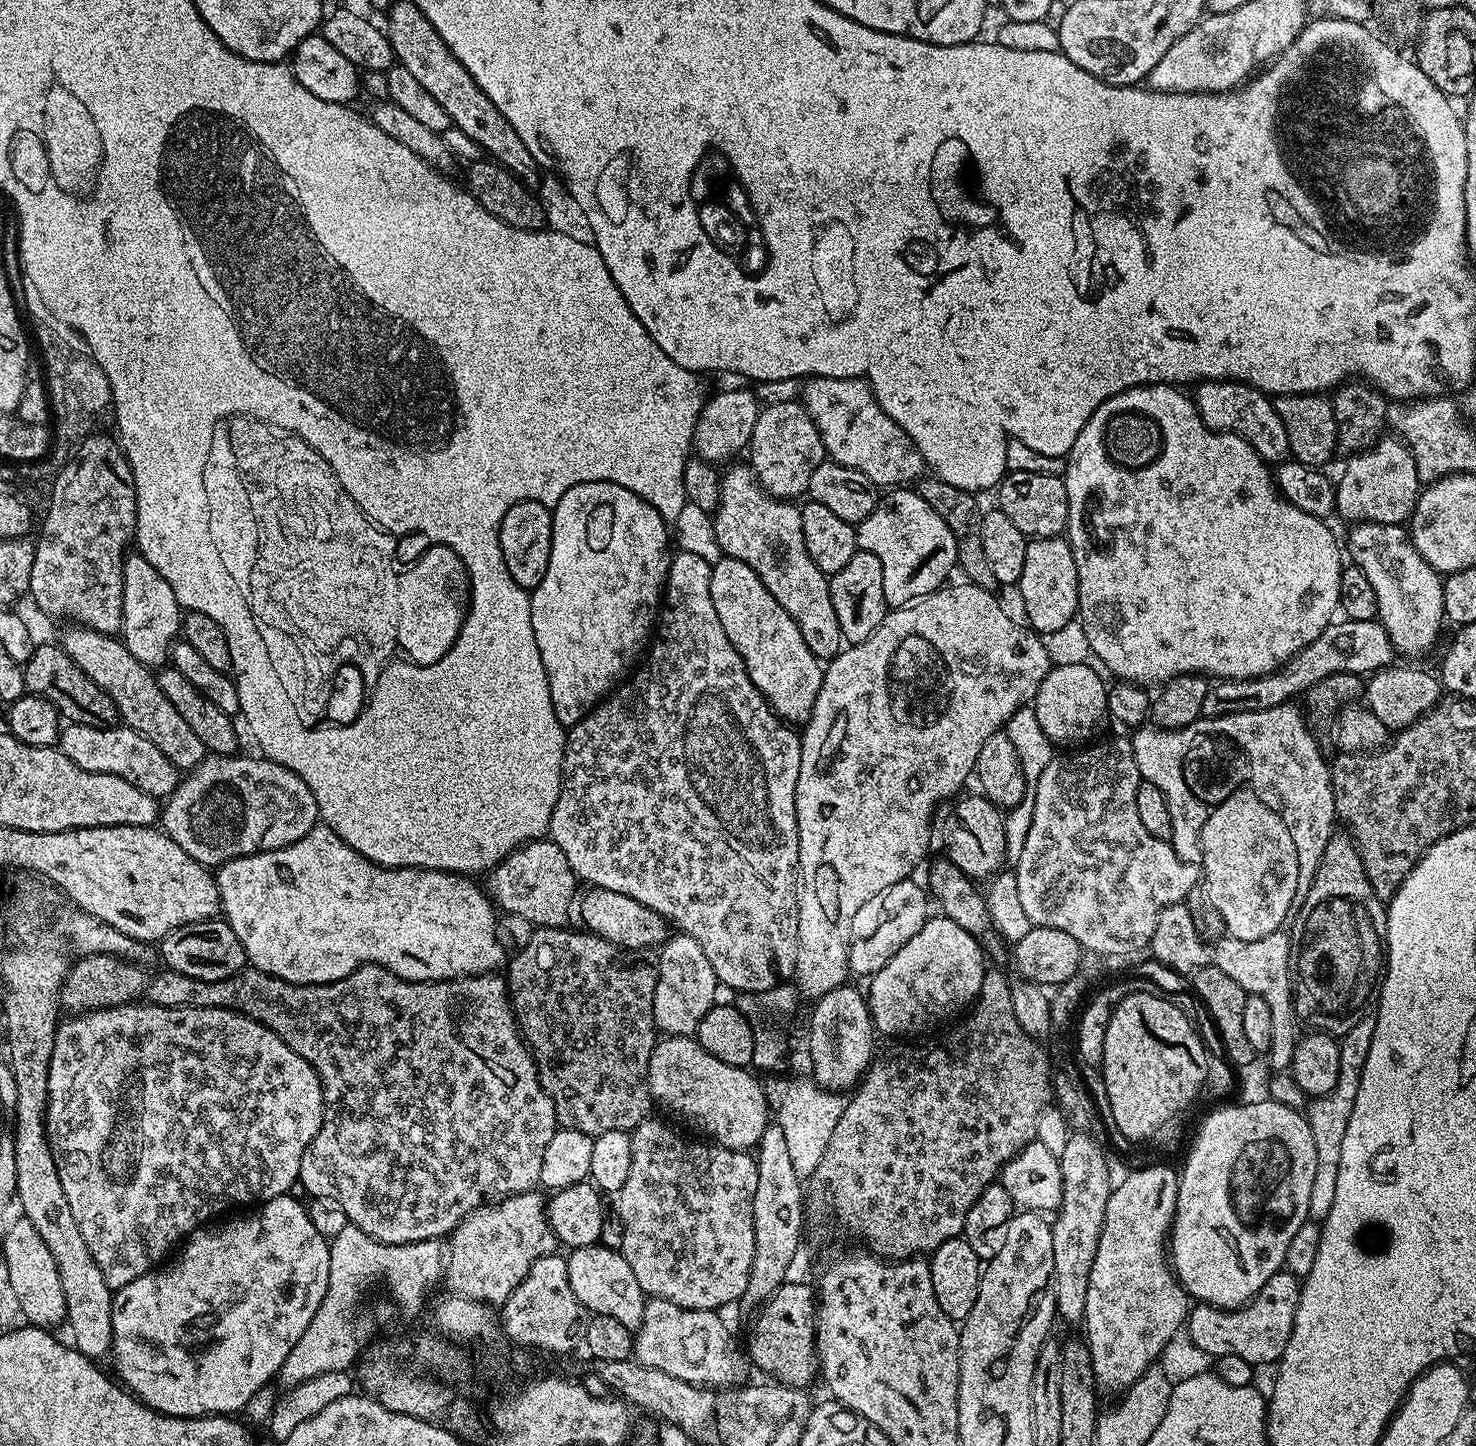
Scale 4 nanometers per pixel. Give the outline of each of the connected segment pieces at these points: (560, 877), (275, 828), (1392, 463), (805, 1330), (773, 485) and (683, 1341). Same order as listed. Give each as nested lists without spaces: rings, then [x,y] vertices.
[[[551,838],[531,840],[514,849],[487,873],[486,879],[485,889],[502,912],[504,910],[520,920],[529,920],[532,926],[542,928],[562,928],[569,923],[568,911],[571,908],[573,911],[578,896],[578,877],[566,854],[558,850]]]
[[[207,755],[198,767],[181,779],[161,809],[163,831],[186,854],[207,868],[217,868],[234,858],[259,851],[285,848],[304,837],[320,820],[314,794],[298,774],[264,756],[250,758],[240,755]]]
[[[1388,434],[1364,451],[1349,455],[1336,486],[1336,512],[1361,524],[1399,524],[1411,521],[1422,483],[1411,450],[1403,439]]]
[[[785,1282],[764,1301],[763,1304],[759,1305],[756,1317],[752,1320],[752,1329],[748,1332],[748,1352],[746,1348],[746,1356],[753,1360],[762,1371],[765,1372],[765,1377],[771,1378],[773,1381],[779,1382],[781,1384],[788,1385],[789,1388],[803,1388],[807,1389],[809,1387],[808,1383],[812,1380],[812,1375],[815,1377],[818,1372],[818,1357],[816,1354],[816,1301],[818,1299],[817,1293],[808,1284],[792,1284],[793,1282]]]
[[[799,399],[761,407],[758,422],[754,422],[754,434],[748,439],[746,456],[749,456],[750,467],[762,487],[771,496],[779,496],[782,500],[803,497],[810,486],[810,474],[826,460],[818,426]]]
[[[649,1299],[644,1306],[642,1322],[632,1341],[634,1359],[642,1366],[654,1366],[665,1374],[674,1374],[687,1384],[720,1390],[732,1386],[740,1376],[742,1352],[732,1348],[732,1336],[715,1311],[674,1306],[674,1302]]]

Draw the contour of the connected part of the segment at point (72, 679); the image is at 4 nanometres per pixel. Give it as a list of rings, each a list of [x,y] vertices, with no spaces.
[[[37,643],[34,654],[30,654],[22,667],[27,691],[49,700],[65,721],[95,728],[114,728],[121,723],[120,711],[118,706],[114,706],[114,698],[110,698],[110,694],[106,694],[98,682],[86,678],[84,671],[65,654],[59,643]]]

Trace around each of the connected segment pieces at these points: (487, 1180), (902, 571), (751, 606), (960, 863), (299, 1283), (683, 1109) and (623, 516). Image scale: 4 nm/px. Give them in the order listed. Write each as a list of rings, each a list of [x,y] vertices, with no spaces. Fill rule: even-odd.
[[[363,964],[358,970],[354,970],[346,978],[342,978],[338,982],[330,982],[329,984],[287,984],[286,981],[274,978],[270,974],[266,974],[262,970],[251,966],[246,966],[238,974],[218,982],[206,982],[202,978],[190,978],[190,974],[178,974],[171,970],[163,971],[158,973],[157,976],[155,973],[149,979],[146,993],[147,1003],[166,1006],[167,1008],[228,1008],[232,1012],[241,1012],[243,1016],[249,1016],[250,1019],[257,1020],[259,1024],[266,1026],[274,1034],[278,1034],[278,1038],[282,1038],[282,1042],[286,1042],[286,1046],[290,1046],[290,1050],[294,1050],[294,1054],[306,1058],[306,1062],[310,1062],[310,1066],[320,1075],[320,1085],[324,1095],[324,1121],[318,1130],[318,1134],[310,1142],[306,1154],[302,1154],[302,1166],[300,1167],[298,1184],[299,1187],[304,1187],[310,1195],[317,1196],[320,1200],[333,1200],[344,1211],[345,1217],[343,1219],[347,1223],[358,1226],[358,1230],[362,1230],[362,1234],[370,1234],[370,1238],[374,1238],[378,1242],[386,1242],[387,1244],[409,1244],[410,1242],[422,1242],[423,1240],[440,1240],[451,1234],[475,1208],[483,1208],[485,1204],[495,1204],[496,1201],[503,1200],[506,1196],[517,1196],[519,1192],[531,1192],[540,1184],[542,1154],[545,1152],[550,1138],[554,1138],[558,1127],[556,1115],[554,1114],[554,1102],[546,1094],[546,1090],[542,1090],[540,1079],[536,1073],[536,1063],[532,1061],[532,1053],[528,1045],[525,1044],[524,1037],[520,1035],[520,1026],[516,1023],[515,1012],[512,1011],[512,1001],[508,998],[508,981],[503,975],[489,974],[487,976],[463,976],[457,980],[410,982],[409,980],[398,978],[393,972],[386,970],[380,964]]]
[[[900,486],[889,492],[892,492],[889,496],[881,495],[876,508],[855,529],[857,549],[874,554],[882,562],[882,594],[886,594],[889,609],[894,609],[945,587],[947,576],[952,568],[954,572],[958,561],[956,539],[950,526],[942,522],[919,491]]]
[[[721,555],[712,565],[710,598],[714,598],[714,610],[722,621],[722,630],[726,630],[726,638],[744,659],[750,682],[764,695],[773,712],[789,726],[807,724],[824,681],[825,665],[806,646],[794,618],[782,610],[762,578],[733,556]]]
[[[982,794],[968,796],[965,800],[957,799],[951,805],[952,813],[948,816],[948,825],[944,828],[944,848],[947,859],[952,861],[958,870],[962,870],[973,881],[987,881],[996,876],[1005,867],[1007,858],[1006,834],[1001,809]]]
[[[285,1194],[263,1201],[264,1213],[261,1216],[236,1216],[225,1224],[208,1222],[195,1228],[188,1233],[182,1247],[175,1253],[176,1260],[169,1259],[163,1266],[157,1266],[151,1272],[142,1274],[142,1278],[134,1278],[134,1282],[115,1289],[112,1297],[110,1356],[111,1359],[116,1359],[115,1375],[119,1383],[137,1400],[163,1416],[232,1416],[243,1413],[244,1407],[260,1387],[273,1383],[290,1350],[294,1350],[294,1342],[302,1338],[306,1326],[310,1326],[310,1318],[314,1318],[318,1306],[322,1306],[322,1298],[326,1298],[326,1282],[330,1282],[329,1241],[326,1236],[324,1240],[323,1234],[316,1229],[311,1214],[294,1197],[295,1195]]]
[[[692,1036],[659,1039],[647,1067],[648,1085],[659,1107],[710,1135],[719,1146],[740,1151],[756,1147],[770,1122],[767,1091],[750,1073],[714,1058]]]
[[[582,482],[570,486],[570,490],[566,490],[566,494],[562,494],[562,498],[552,508],[550,566],[546,566],[546,578],[542,578],[542,582],[538,582],[538,586],[531,589],[530,622],[534,626],[534,638],[538,642],[542,666],[546,670],[546,678],[550,686],[550,702],[554,706],[554,714],[558,714],[560,724],[571,726],[578,723],[583,716],[588,715],[629,675],[630,669],[637,663],[636,655],[640,651],[642,651],[641,653],[645,651],[646,645],[653,635],[654,625],[657,623],[658,613],[662,607],[662,593],[668,582],[668,561],[670,559],[668,538],[670,542],[669,525],[658,514],[658,510],[654,506],[650,506],[650,502],[638,498],[638,494],[626,490],[626,486],[618,486],[614,482]]]

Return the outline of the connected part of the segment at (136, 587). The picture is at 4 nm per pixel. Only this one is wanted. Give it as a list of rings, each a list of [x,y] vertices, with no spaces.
[[[139,554],[124,557],[124,585],[122,586],[122,639],[126,650],[148,668],[159,670],[169,663],[172,645],[182,628],[182,609],[170,582]]]

